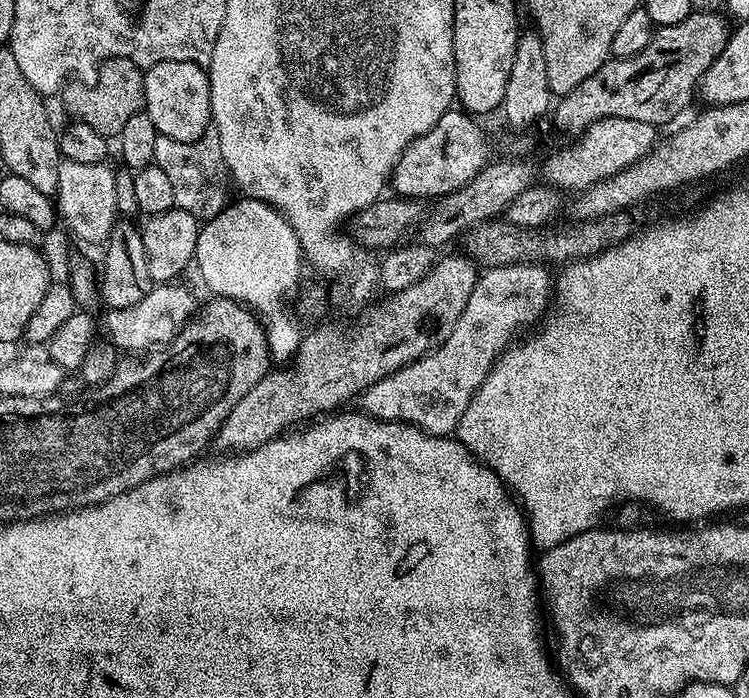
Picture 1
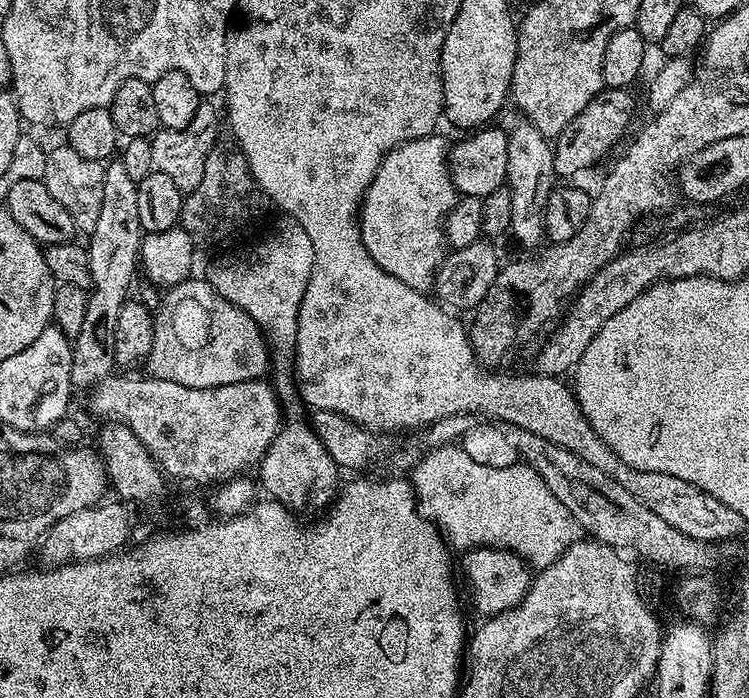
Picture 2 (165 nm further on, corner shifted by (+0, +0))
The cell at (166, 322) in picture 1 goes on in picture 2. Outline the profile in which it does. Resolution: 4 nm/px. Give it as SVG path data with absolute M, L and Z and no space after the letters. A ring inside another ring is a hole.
M189 278L183 280L180 284L171 285L167 289L168 292L164 296L164 301L160 304L160 309L155 309L153 322L153 345L150 346L150 352L146 359L148 366L147 375L154 380L165 380L166 382L178 382L182 386L190 386L191 388L217 388L218 386L230 386L238 382L250 382L267 377L270 372L270 349L268 341L264 339L264 333L260 331L260 327L254 322L254 318L250 318L250 314L246 314L242 310L238 310L238 306L234 306L230 302L226 302L226 298L222 298L222 294L218 294L212 289L212 285L207 279Z

